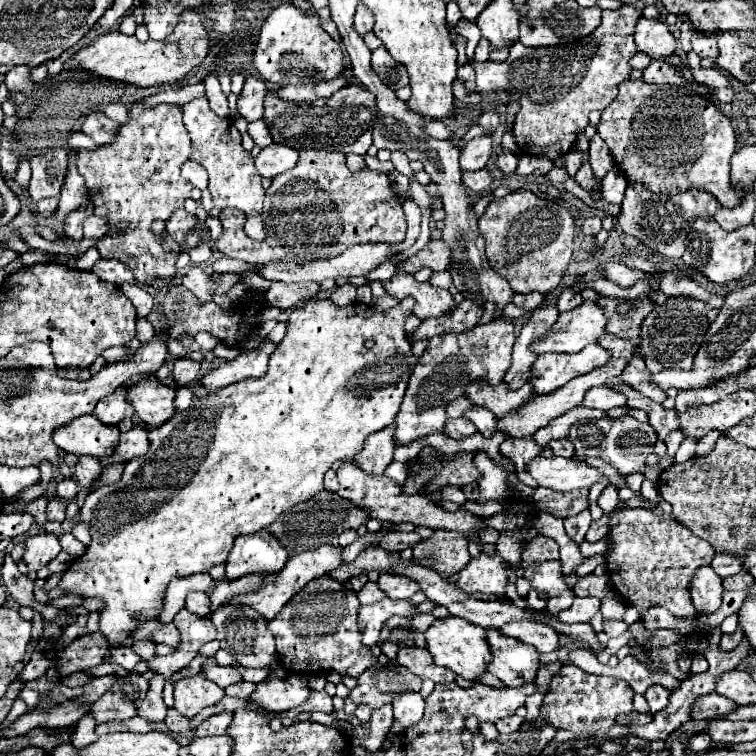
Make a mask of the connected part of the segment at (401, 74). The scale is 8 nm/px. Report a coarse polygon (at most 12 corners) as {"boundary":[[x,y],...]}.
{"boundary":[[384,47],[372,51],[372,71],[392,91],[408,85],[406,69]]}

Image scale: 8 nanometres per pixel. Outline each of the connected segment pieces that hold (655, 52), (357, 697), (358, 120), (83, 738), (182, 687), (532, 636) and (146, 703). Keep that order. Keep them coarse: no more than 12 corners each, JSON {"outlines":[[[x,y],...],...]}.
{"outlines":[[[642,17],[636,47],[650,59],[676,53],[676,39],[662,21]],[[374,665],[350,691],[356,705],[378,709],[396,695],[420,691],[420,677],[400,667]],[[348,85],[286,103],[268,87],[274,143],[364,155],[376,97]],[[86,713],[72,735],[76,747],[86,747],[98,739],[96,719]],[[202,673],[174,683],[174,709],[194,717],[224,697]],[[514,621],[500,635],[534,645],[540,653],[558,647],[560,635],[546,623]],[[164,677],[150,679],[138,715],[164,721],[168,707],[162,701]]]}

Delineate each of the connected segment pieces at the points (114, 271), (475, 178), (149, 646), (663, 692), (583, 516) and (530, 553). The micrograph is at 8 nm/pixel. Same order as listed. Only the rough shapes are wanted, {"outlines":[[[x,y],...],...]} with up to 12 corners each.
{"outlines":[[[100,259],[92,271],[108,283],[136,283],[122,261]],[[488,169],[462,175],[462,183],[476,193],[490,187]],[[134,641],[132,649],[144,659],[152,659],[156,643]],[[652,685],[644,693],[654,715],[668,705],[670,689]],[[584,509],[564,519],[566,533],[578,545],[584,541],[592,517]],[[538,535],[522,551],[522,567],[558,559],[554,539]]]}

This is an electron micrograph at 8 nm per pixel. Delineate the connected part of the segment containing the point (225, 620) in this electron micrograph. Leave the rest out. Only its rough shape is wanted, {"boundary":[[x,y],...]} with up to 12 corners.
{"boundary":[[252,607],[210,615],[220,649],[242,667],[276,663],[268,621]]}

